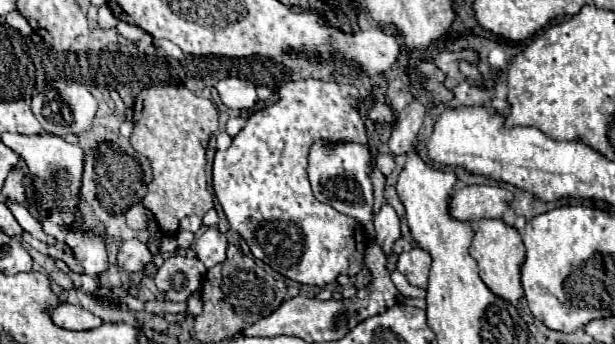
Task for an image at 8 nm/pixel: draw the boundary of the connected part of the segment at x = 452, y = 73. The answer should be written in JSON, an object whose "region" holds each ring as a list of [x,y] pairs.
{"region":[[[459,49],[459,51],[443,51],[435,57],[435,63],[437,67],[445,73],[445,85],[449,89],[455,89],[461,81],[463,81],[463,75],[459,73],[459,63],[471,63],[471,65],[479,65],[479,53],[477,51],[471,51],[471,49]]]}

